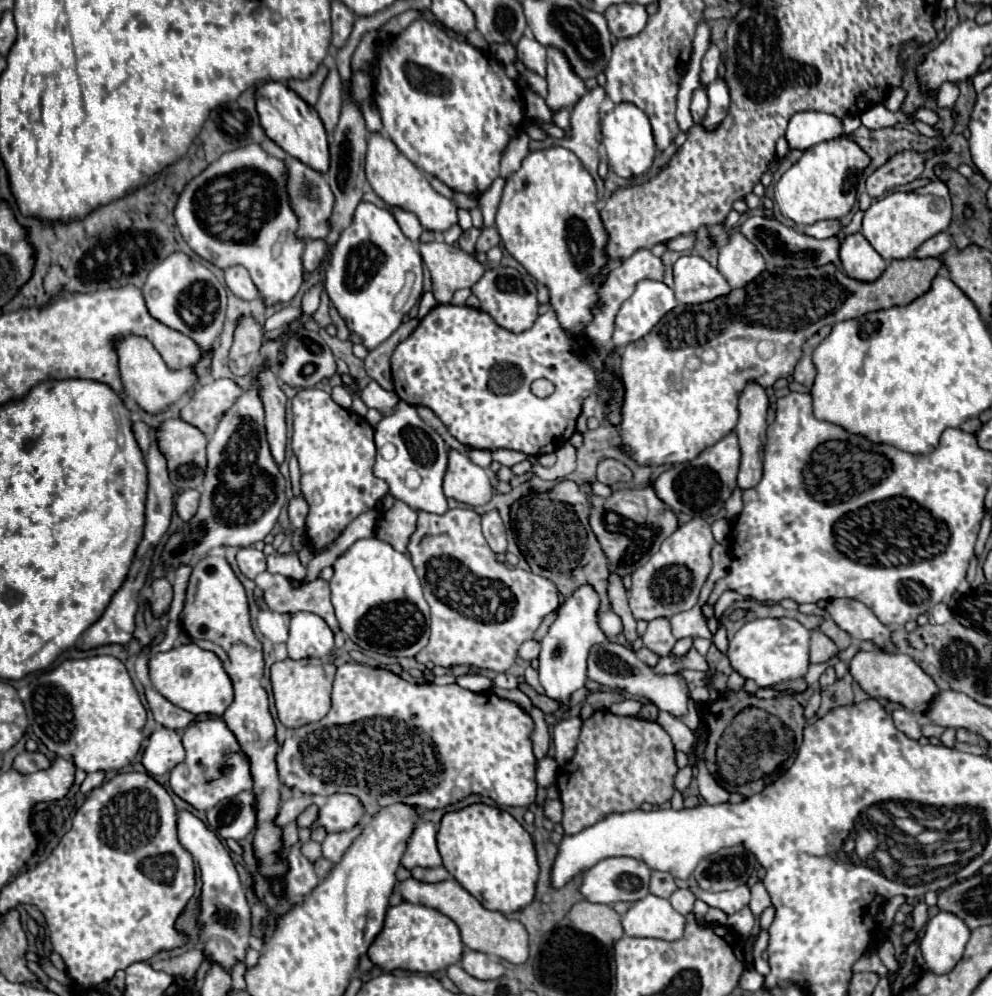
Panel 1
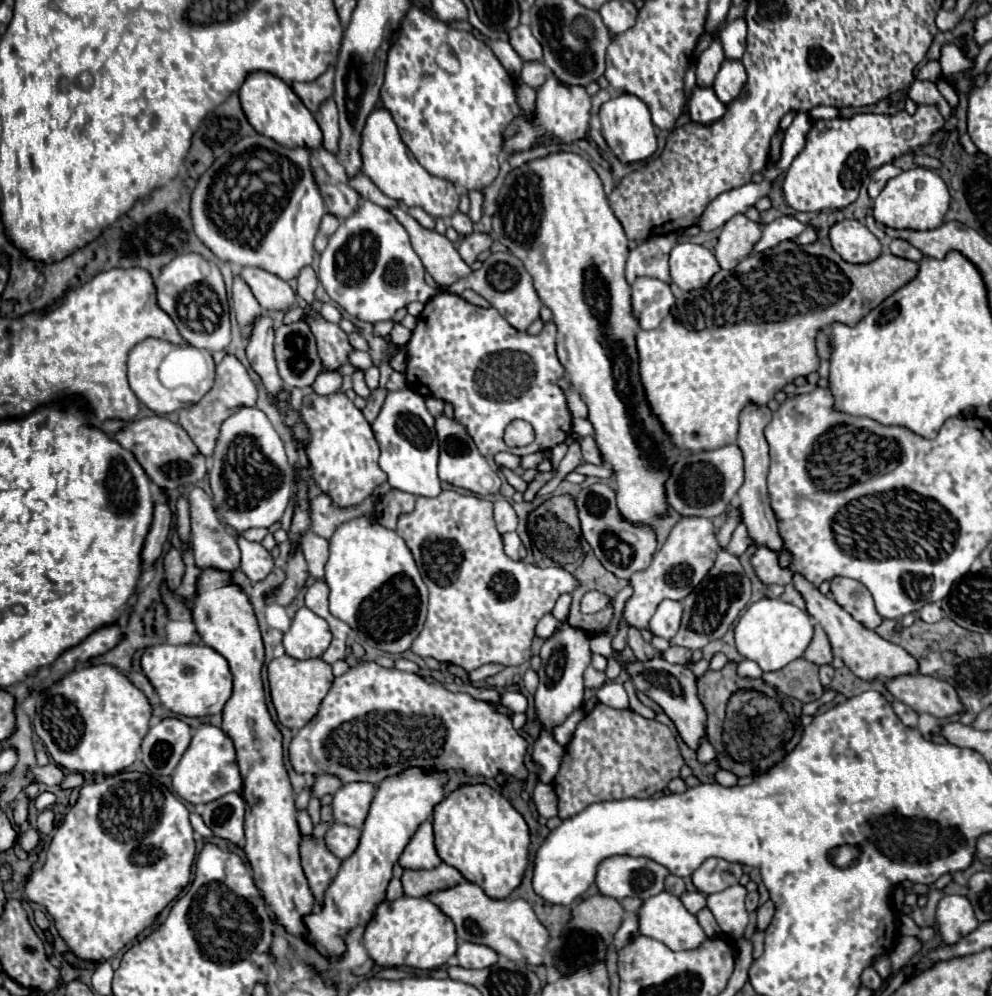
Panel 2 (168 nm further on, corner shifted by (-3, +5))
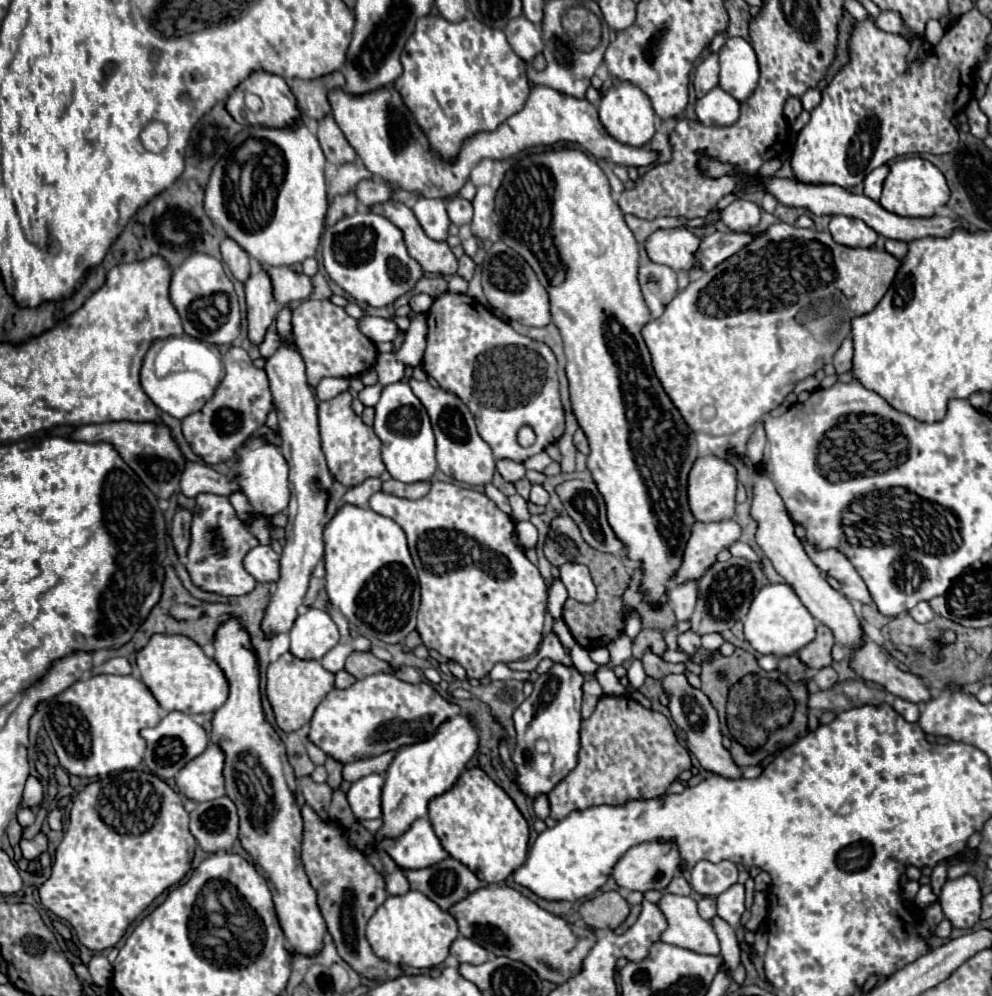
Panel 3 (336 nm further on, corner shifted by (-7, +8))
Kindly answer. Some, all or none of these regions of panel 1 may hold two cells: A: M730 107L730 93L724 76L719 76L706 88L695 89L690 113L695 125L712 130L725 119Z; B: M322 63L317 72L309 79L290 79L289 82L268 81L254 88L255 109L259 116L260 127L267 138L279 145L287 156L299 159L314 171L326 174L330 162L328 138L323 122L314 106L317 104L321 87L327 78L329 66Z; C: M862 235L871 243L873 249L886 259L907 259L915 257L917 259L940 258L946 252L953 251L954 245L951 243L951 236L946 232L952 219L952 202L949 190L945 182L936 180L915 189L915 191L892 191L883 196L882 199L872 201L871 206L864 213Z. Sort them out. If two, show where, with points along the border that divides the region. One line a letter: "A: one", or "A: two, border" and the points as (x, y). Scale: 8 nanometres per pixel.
A: two, border (706, 88), (708, 106), (701, 124)
B: two, border (284, 83), (300, 98), (313, 106)
C: two, border (945, 232), (937, 232), (927, 238), (912, 255)

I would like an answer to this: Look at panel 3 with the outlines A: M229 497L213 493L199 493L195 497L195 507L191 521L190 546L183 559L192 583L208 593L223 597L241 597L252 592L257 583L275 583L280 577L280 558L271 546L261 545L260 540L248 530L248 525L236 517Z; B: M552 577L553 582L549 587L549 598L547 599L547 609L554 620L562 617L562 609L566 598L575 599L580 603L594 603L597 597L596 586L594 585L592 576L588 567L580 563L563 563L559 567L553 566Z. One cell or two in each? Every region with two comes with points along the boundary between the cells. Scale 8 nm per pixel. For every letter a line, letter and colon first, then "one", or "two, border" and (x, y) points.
A: two, border (259, 544), (254, 546), (245, 555), (242, 562), (244, 568), (258, 582)
B: two, border (559, 567), (559, 576), (568, 597)

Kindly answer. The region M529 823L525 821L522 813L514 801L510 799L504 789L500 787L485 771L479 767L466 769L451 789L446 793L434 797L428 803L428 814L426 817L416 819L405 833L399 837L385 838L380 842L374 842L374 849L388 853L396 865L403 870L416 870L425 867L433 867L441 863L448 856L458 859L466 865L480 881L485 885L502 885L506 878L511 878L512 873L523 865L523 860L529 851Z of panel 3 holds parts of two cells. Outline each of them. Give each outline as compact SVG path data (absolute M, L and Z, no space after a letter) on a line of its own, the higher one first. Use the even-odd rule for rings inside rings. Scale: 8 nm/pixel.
M479 767L463 771L451 789L430 800L427 817L432 823L434 833L440 839L442 847L446 849L449 856L466 865L485 885L502 885L506 878L511 878L512 873L520 865L523 865L523 860L527 857L529 823L525 821L522 813L520 813L514 801L504 792L504 789Z
M427 816L416 819L399 837L374 842L373 848L388 853L394 863L403 870L433 867L449 856L434 833L432 823Z

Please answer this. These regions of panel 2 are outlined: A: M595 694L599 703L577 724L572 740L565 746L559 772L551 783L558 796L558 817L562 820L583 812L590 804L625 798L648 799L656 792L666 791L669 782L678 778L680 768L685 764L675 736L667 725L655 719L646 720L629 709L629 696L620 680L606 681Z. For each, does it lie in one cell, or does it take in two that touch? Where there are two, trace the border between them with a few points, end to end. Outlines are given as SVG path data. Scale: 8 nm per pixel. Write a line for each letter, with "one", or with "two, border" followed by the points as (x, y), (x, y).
A: two, border (599, 703), (605, 703), (620, 709), (628, 709)

